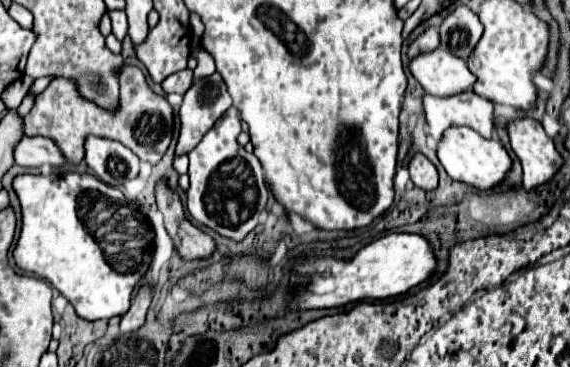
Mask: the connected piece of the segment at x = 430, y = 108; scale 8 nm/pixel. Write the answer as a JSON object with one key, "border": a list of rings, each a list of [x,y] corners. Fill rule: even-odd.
{"border":[[[462,91],[450,97],[434,97],[426,93],[422,97],[422,107],[428,125],[428,135],[436,141],[440,139],[440,133],[444,133],[444,129],[452,125],[470,127],[488,139],[492,139],[494,135],[492,101],[486,101],[484,97],[478,97],[472,91]]]}

